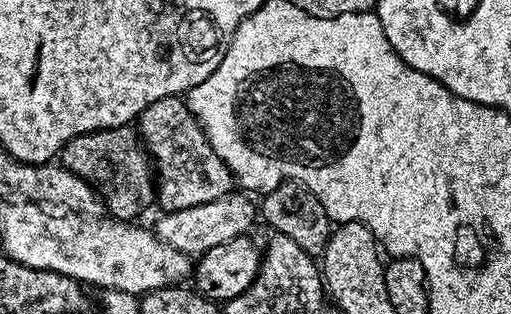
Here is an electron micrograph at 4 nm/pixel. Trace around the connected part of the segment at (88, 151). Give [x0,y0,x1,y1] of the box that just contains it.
[61,124,156,221]

